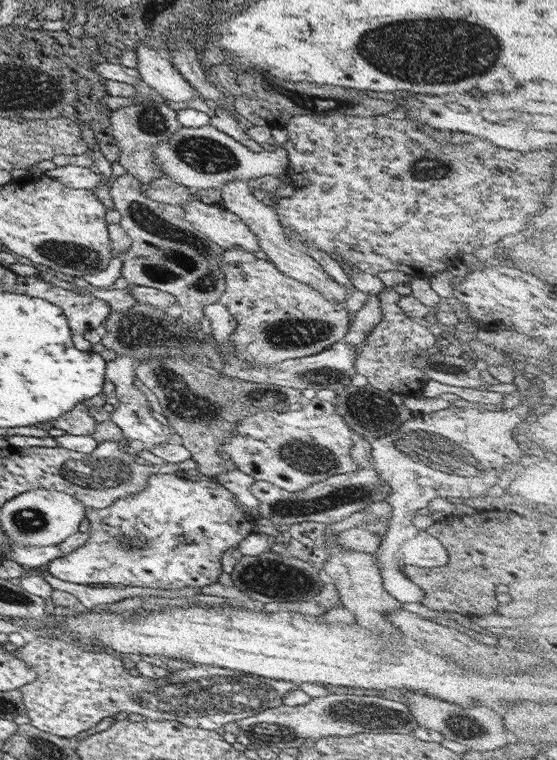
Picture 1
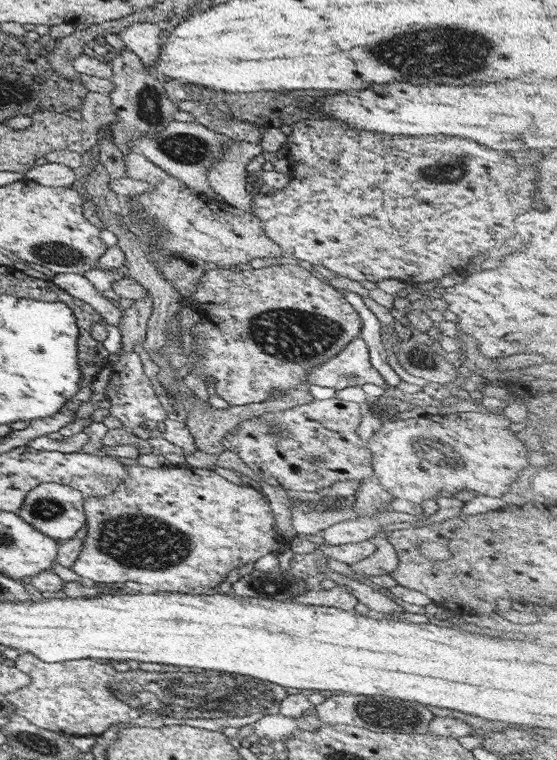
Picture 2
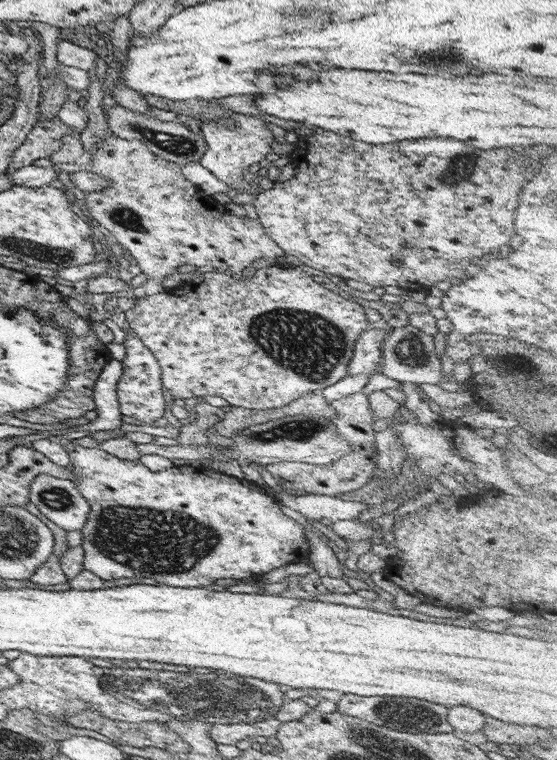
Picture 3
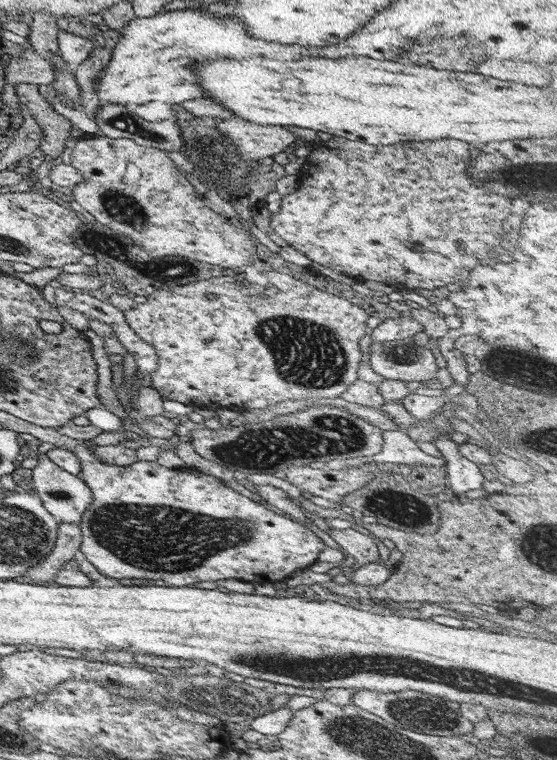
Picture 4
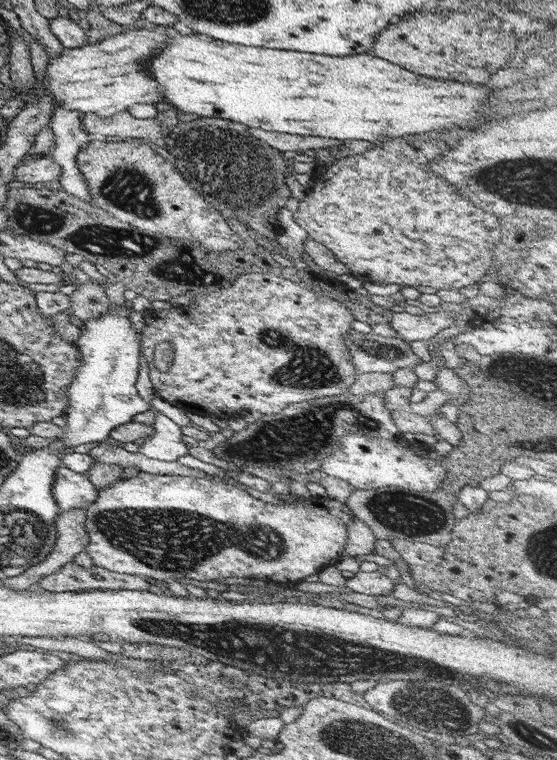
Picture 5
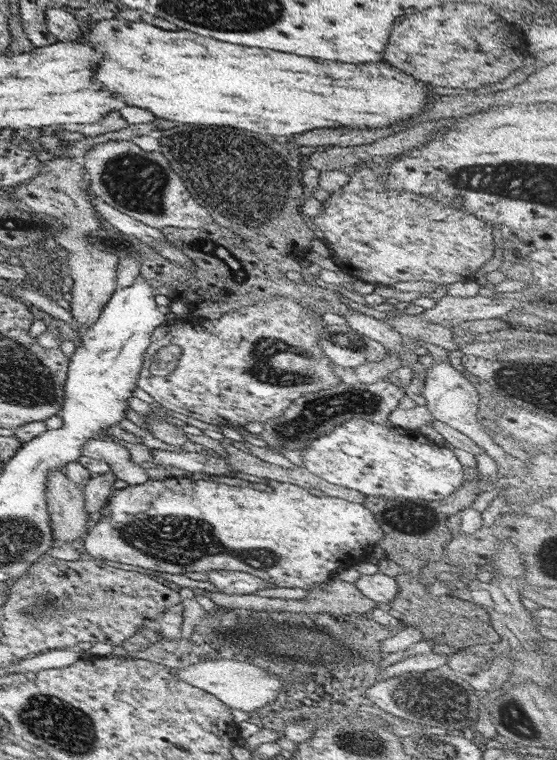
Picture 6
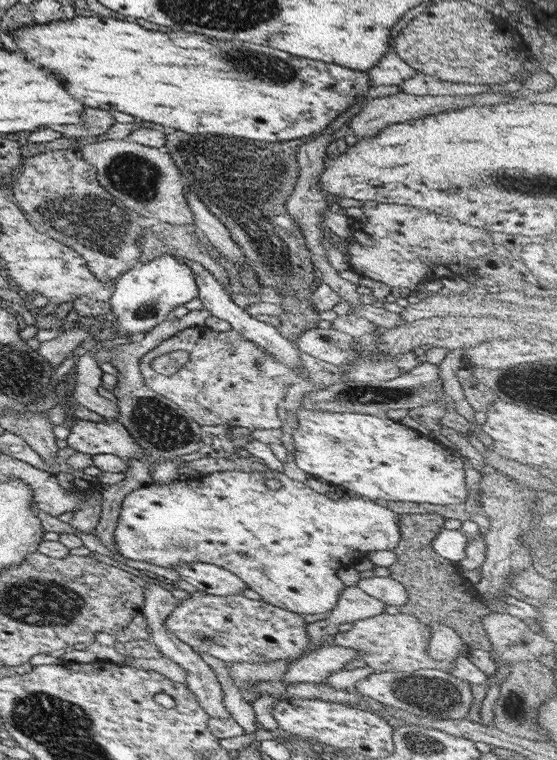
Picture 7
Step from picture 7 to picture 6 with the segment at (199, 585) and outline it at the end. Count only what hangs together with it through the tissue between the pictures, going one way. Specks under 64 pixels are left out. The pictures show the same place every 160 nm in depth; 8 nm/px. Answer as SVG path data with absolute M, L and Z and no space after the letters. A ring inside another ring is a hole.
M212 570L207 572L207 580L225 594L251 594L256 590L263 588L273 588L271 583L261 580L246 572L237 572L233 570Z

